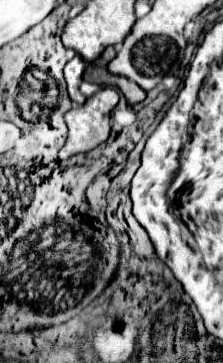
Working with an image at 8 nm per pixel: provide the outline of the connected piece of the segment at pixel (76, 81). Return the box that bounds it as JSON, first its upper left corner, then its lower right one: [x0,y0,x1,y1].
[65,55,85,105]

